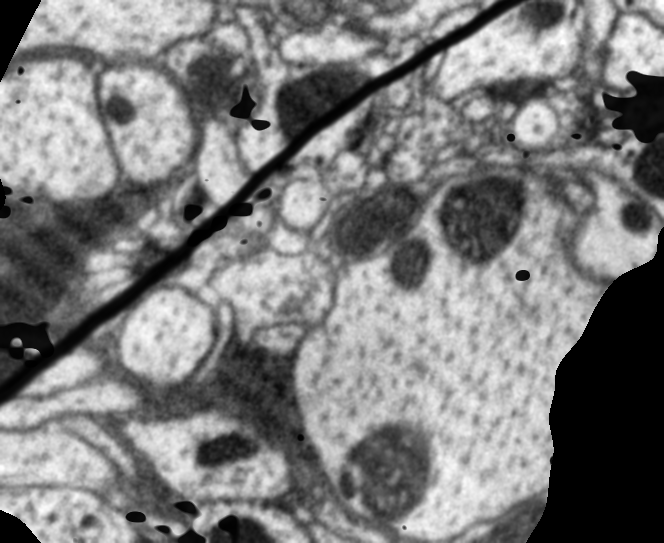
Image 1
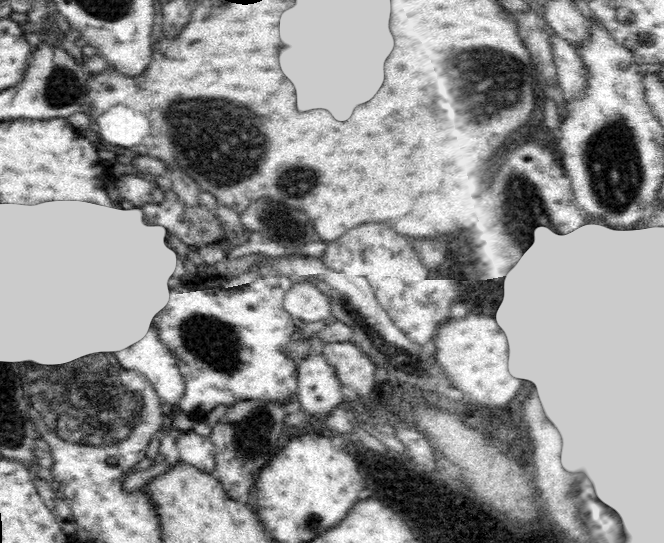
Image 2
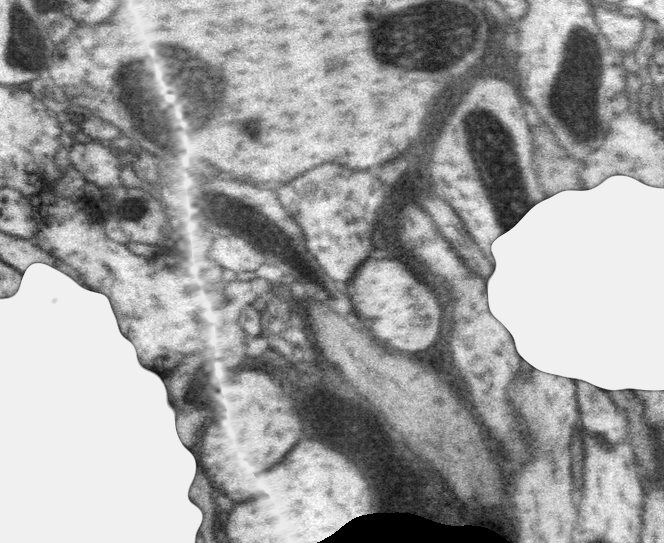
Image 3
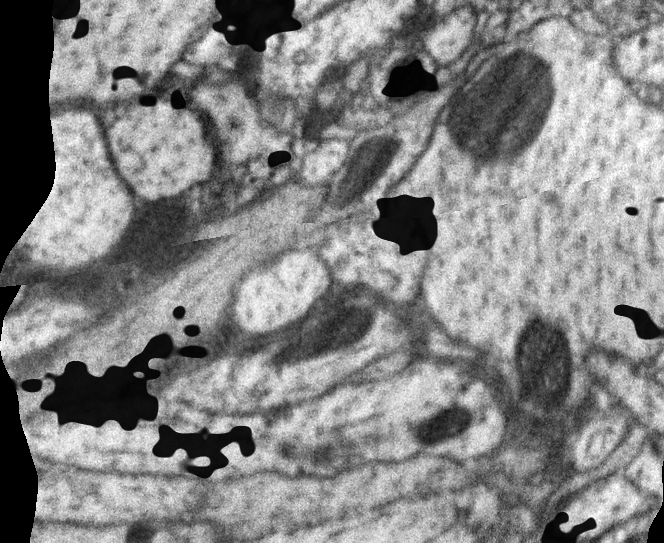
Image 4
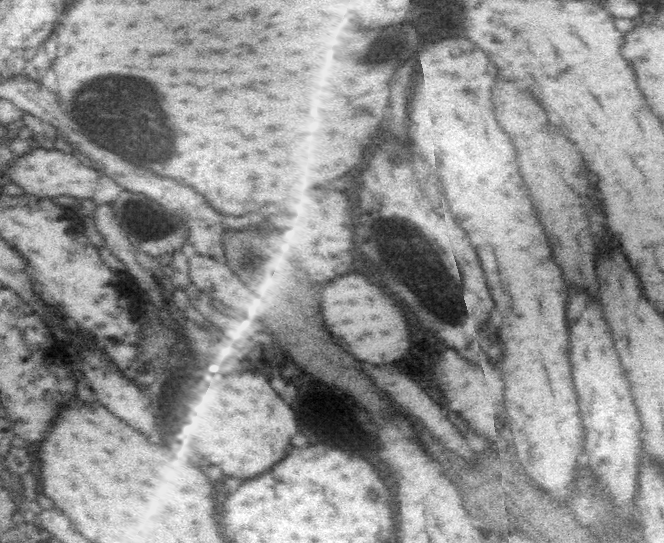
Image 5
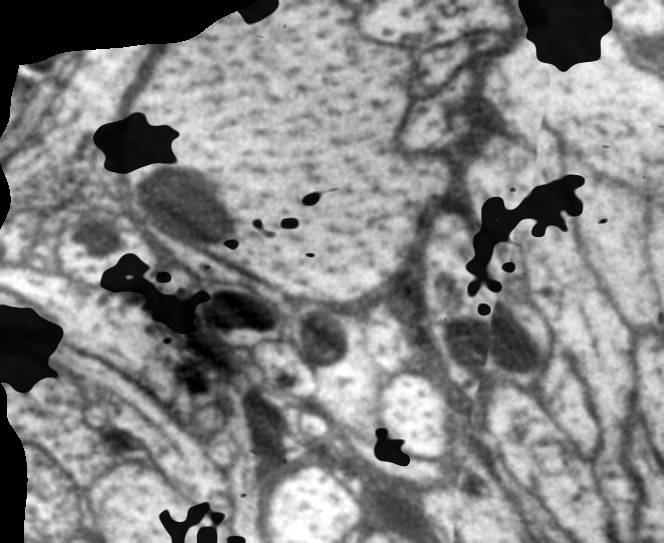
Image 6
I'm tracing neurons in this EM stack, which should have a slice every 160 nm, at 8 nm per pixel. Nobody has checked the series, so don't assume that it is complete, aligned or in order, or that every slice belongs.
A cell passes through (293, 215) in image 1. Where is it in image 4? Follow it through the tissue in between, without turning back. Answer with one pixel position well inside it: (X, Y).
(316, 168)

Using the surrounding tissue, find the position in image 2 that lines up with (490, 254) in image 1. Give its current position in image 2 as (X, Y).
(260, 109)

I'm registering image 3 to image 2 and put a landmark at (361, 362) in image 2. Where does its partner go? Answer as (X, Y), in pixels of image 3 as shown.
(302, 303)

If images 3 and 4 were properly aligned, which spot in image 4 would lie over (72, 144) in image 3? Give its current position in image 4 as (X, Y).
(479, 22)

